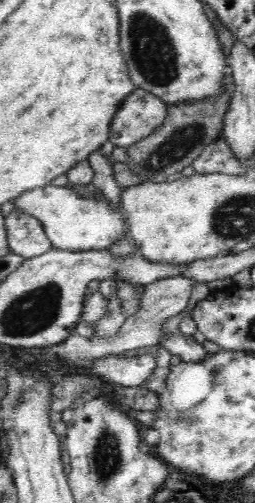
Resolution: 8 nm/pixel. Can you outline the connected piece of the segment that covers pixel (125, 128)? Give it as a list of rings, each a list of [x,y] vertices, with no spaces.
[[[138,86],[136,92],[124,100],[119,112],[115,114],[109,141],[127,148],[149,136],[169,116],[168,105],[161,97]]]

